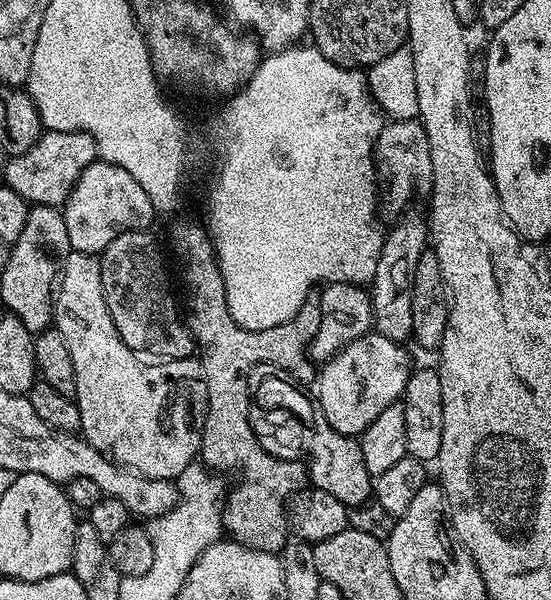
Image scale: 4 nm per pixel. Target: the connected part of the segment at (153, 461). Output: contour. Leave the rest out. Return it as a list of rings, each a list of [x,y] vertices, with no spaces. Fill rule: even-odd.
[[[72,251],[64,258],[58,292],[54,297],[54,327],[62,331],[62,339],[66,339],[66,347],[70,347],[76,384],[74,400],[80,412],[80,433],[84,440],[104,457],[125,469],[133,469],[143,477],[155,481],[178,479],[182,471],[197,460],[200,452],[206,394],[199,360],[191,356],[153,363],[122,343],[118,327],[114,327],[114,319],[110,319],[106,295],[102,295],[102,267],[99,256],[94,253]]]

